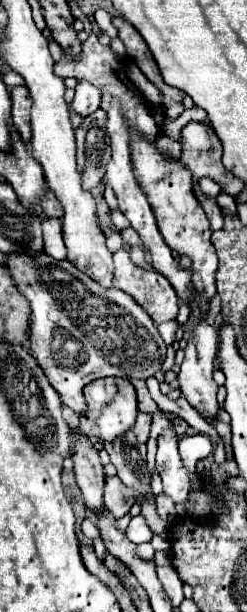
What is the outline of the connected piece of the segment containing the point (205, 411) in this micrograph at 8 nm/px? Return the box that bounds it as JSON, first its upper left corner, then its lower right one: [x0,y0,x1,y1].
[177,321,221,421]

